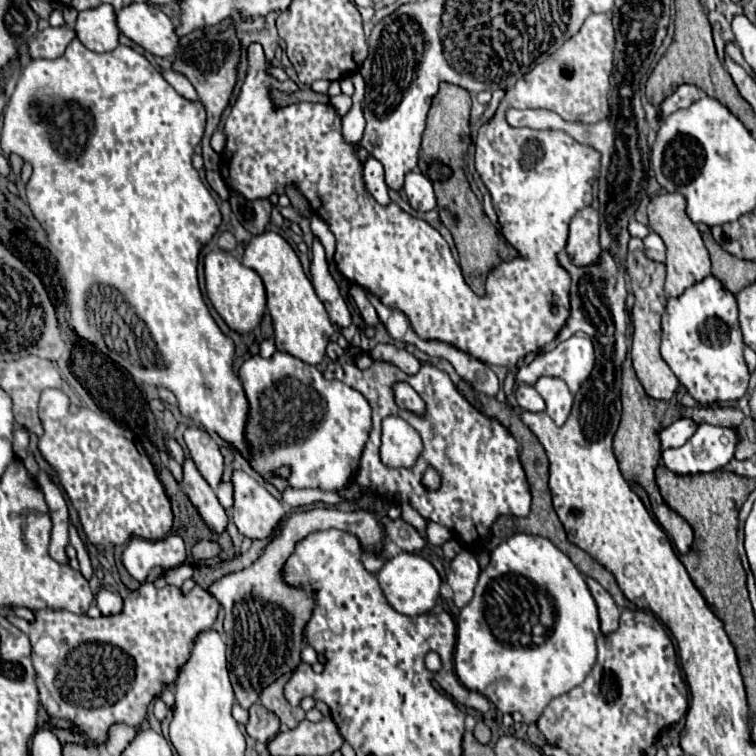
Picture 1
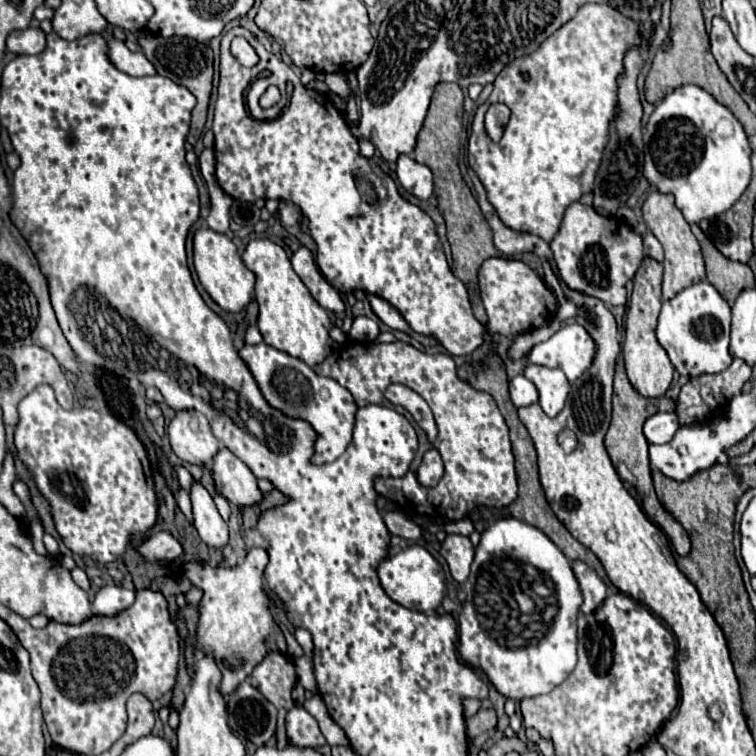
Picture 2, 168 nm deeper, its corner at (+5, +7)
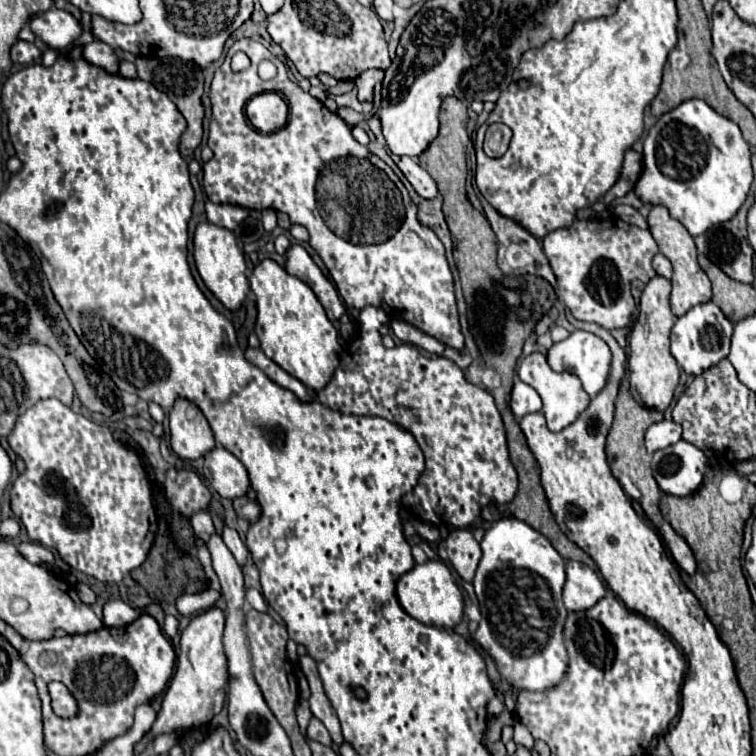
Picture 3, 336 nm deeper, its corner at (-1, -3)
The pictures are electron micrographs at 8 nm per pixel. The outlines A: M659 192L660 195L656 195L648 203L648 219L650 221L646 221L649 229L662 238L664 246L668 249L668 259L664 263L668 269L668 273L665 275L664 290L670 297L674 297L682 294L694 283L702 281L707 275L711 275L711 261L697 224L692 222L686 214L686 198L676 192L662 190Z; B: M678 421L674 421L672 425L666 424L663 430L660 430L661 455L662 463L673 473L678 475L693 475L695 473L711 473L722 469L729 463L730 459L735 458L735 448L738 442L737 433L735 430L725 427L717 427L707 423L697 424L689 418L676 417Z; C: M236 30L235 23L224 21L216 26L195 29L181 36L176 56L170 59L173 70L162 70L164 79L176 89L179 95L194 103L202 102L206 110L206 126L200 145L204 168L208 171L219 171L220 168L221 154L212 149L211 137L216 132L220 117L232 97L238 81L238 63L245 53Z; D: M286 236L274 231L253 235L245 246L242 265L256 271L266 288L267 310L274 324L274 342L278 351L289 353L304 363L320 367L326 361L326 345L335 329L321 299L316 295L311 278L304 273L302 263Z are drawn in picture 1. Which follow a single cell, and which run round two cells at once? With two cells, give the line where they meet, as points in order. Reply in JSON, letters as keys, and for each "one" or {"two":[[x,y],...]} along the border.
{"A":"one","B":{"two":[[698,425],[695,431],[680,446],[663,450]]},"C":{"two":[[173,71],[180,72],[188,79],[194,87],[199,101]]},"D":"one"}

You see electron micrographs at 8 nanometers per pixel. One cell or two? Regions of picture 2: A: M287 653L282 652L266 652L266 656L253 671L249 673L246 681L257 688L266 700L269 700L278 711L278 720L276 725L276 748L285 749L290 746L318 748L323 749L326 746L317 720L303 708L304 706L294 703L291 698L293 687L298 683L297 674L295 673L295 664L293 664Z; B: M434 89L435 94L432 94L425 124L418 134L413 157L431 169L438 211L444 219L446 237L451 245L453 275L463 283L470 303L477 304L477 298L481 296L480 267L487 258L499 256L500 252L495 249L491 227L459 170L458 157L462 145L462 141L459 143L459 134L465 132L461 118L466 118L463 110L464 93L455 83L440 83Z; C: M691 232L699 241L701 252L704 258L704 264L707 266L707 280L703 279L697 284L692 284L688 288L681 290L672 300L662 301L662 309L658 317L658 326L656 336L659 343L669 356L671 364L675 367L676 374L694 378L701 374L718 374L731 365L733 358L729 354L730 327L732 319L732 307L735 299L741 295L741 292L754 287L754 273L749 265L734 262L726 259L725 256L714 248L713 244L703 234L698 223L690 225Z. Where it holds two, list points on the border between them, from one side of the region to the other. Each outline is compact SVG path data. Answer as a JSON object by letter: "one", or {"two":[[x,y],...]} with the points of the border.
{"A":{"two":[[296,704],[285,717],[285,733],[287,741],[291,745]]},"B":"one","C":{"two":[[705,281],[708,281],[730,305]]}}

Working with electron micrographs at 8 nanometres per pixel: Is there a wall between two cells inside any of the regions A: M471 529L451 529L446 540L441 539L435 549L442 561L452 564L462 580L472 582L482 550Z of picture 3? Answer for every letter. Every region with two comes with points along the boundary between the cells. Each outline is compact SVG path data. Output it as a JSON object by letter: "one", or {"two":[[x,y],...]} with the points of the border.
{"A":"one"}

